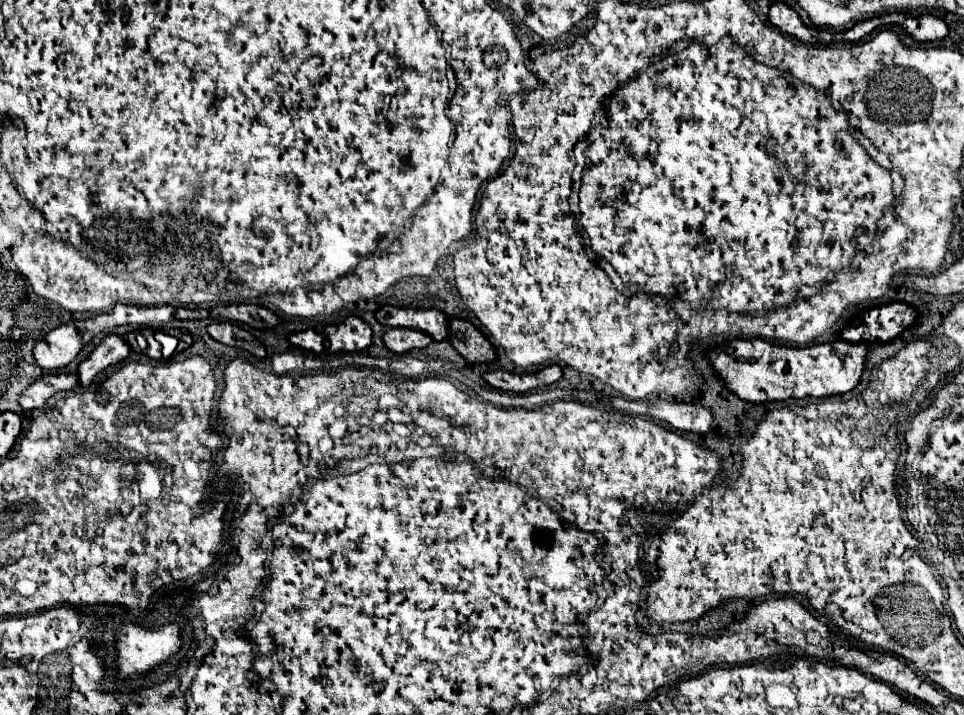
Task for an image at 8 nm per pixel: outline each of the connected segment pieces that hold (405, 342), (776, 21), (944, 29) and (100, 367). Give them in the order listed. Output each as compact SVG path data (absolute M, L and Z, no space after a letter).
M386 330L384 332L384 344L388 350L396 354L404 354L414 348L424 348L432 342L428 334L422 334L420 330Z
M776 2L770 10L768 10L768 20L784 34L790 34L794 38L798 38L800 42L812 42L812 28L804 26L802 20L798 18L798 14L782 4L782 2Z
M902 16L900 24L906 30L906 34L910 34L916 42L932 42L948 34L948 26L940 18L932 16L918 16L918 18Z
M106 336L86 360L78 364L78 380L80 386L88 386L92 378L104 372L108 366L122 362L130 354L128 344L120 336Z

